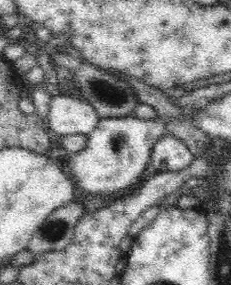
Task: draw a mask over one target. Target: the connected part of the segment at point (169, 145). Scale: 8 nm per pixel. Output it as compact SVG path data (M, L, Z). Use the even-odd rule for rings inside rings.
M166 135L155 144L149 165L158 172L176 172L190 167L195 159L180 139Z

